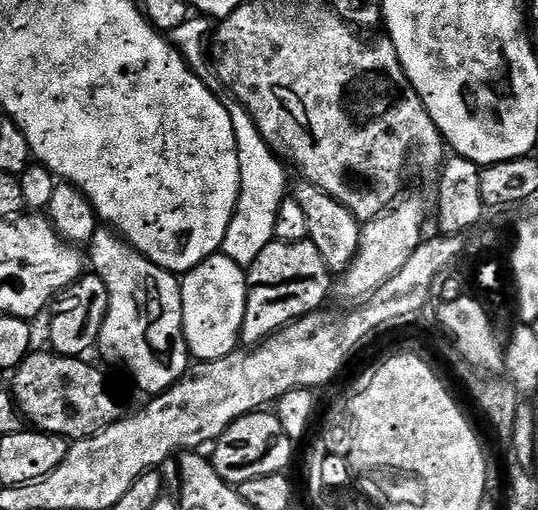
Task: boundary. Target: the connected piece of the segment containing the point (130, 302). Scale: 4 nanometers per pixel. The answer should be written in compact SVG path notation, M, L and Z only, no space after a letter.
M105 225L98 226L93 242L88 244L87 259L93 262L92 270L107 285L109 294L109 312L101 326L100 346L110 347L129 366L134 381L147 396L163 396L186 378L185 370L191 364L183 333L180 282L165 283L166 272Z

